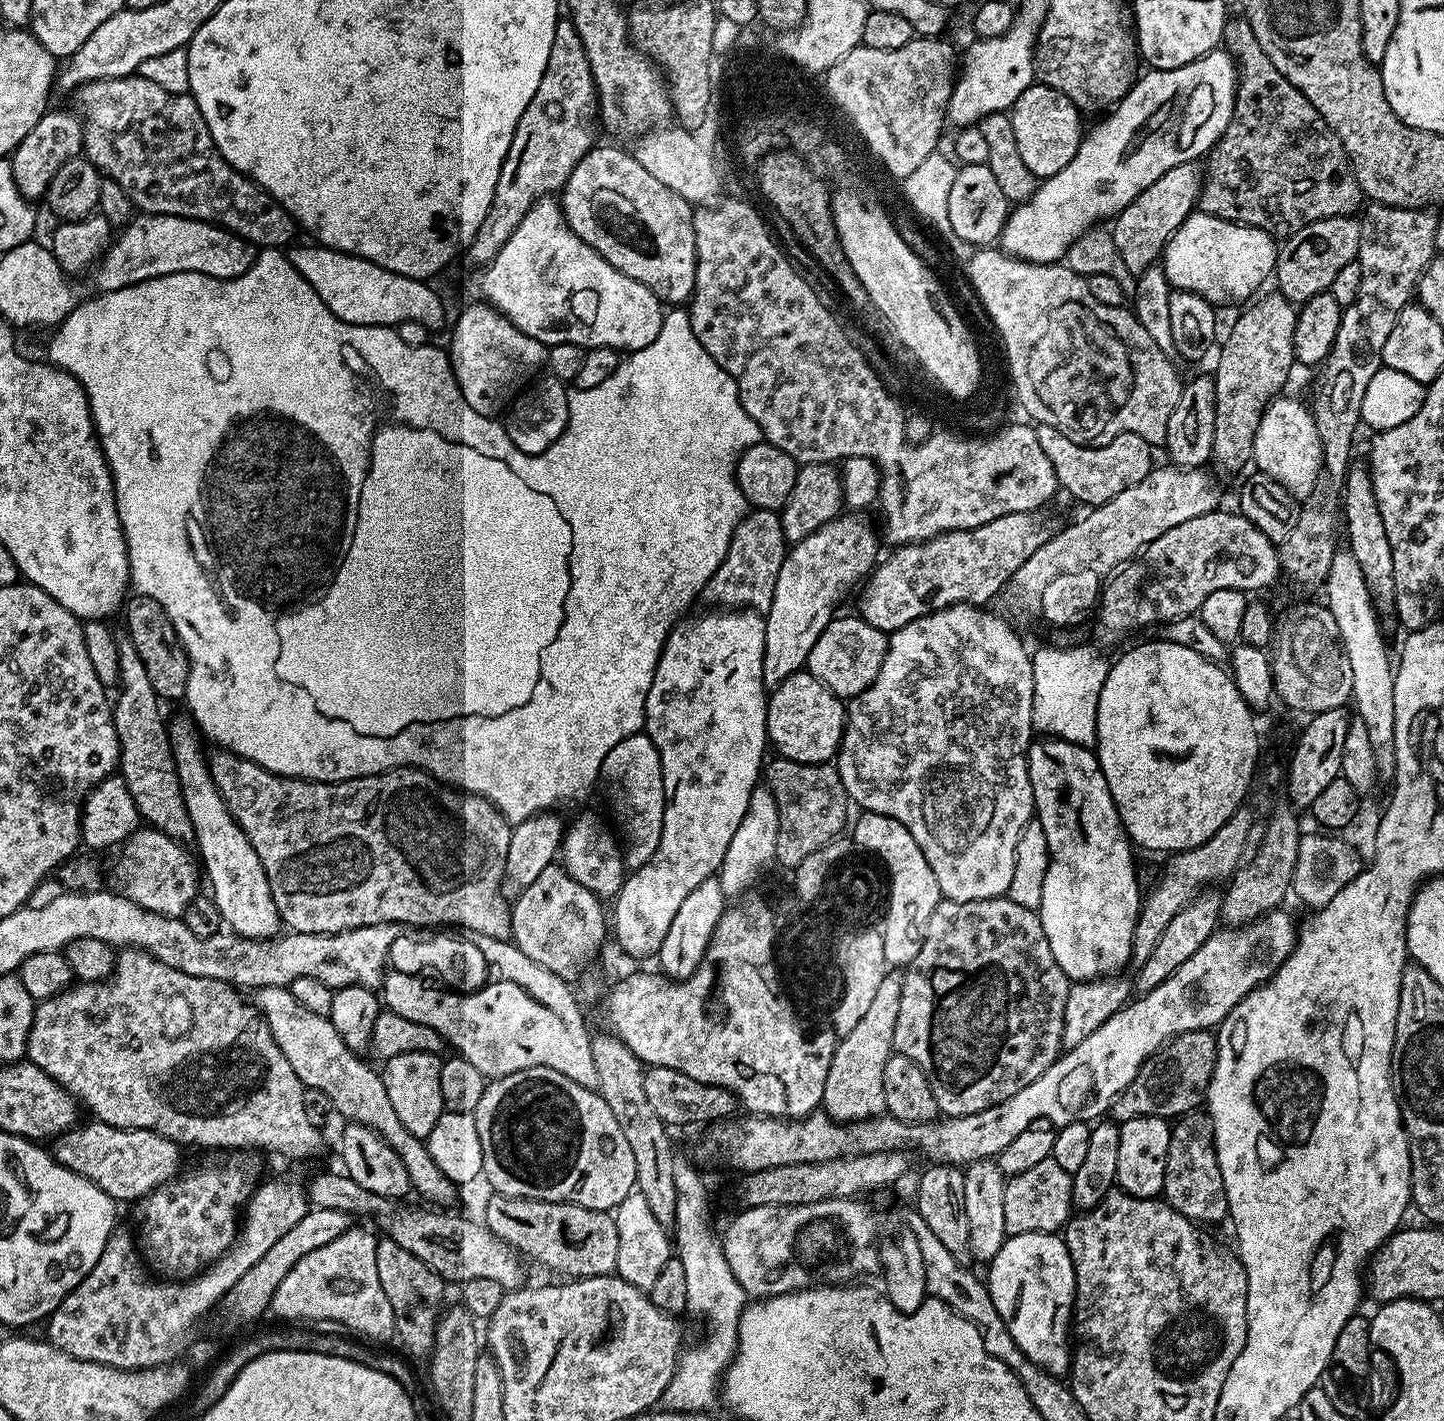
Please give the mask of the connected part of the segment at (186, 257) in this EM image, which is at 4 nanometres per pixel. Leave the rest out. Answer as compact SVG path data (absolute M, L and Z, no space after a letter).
M136 214L127 225L119 229L118 235L109 244L108 251L99 261L98 267L95 269L95 272L97 271L96 284L100 287L101 293L106 293L122 290L126 286L138 282L146 282L150 278L162 278L166 274L182 274L183 272L201 272L210 278L233 280L246 274L246 270L250 270L250 266L254 266L257 255L256 245L230 230L219 228L217 224L181 216Z

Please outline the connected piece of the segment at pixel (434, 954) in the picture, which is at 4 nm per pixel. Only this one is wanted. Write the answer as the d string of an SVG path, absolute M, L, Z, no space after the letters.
M432 926L403 931L392 943L386 960L395 971L402 974L420 976L424 972L437 972L441 976L439 979L449 989L463 993L483 988L490 972L488 954L475 935L460 930L437 930Z

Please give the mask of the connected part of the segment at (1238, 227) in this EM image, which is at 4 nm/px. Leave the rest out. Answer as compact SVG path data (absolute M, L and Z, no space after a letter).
M1194 210L1168 240L1162 267L1173 289L1205 296L1213 306L1221 306L1227 300L1255 297L1264 279L1276 271L1277 251L1277 237L1266 230Z

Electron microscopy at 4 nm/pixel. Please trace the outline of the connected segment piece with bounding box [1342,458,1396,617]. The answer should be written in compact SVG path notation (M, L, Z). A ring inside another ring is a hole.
M1353 459L1348 465L1342 493L1342 532L1348 535L1347 551L1352 553L1362 578L1366 578L1372 604L1381 617L1391 617L1396 610L1394 586L1394 550L1390 550L1390 538L1386 538L1386 525L1382 523L1382 510L1378 510L1378 498L1374 498L1374 482L1363 459Z

